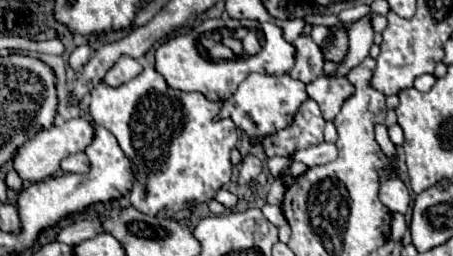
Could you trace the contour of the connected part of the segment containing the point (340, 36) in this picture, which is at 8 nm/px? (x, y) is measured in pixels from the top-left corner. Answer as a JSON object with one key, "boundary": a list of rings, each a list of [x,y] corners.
{"boundary":[[[331,25],[329,27],[331,31],[331,41],[321,49],[323,51],[323,57],[327,61],[333,61],[333,63],[341,63],[347,53],[349,53],[349,43],[347,43],[347,31],[343,27],[337,27],[337,25]]]}

